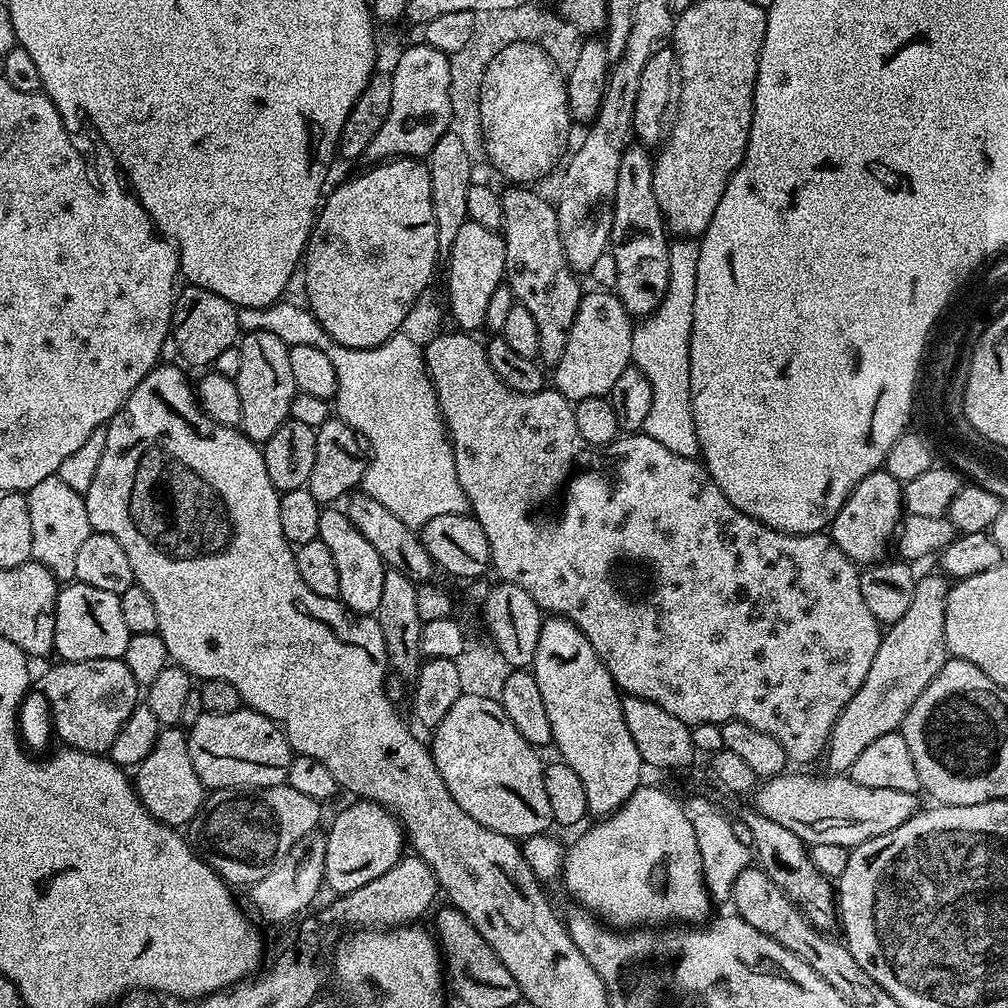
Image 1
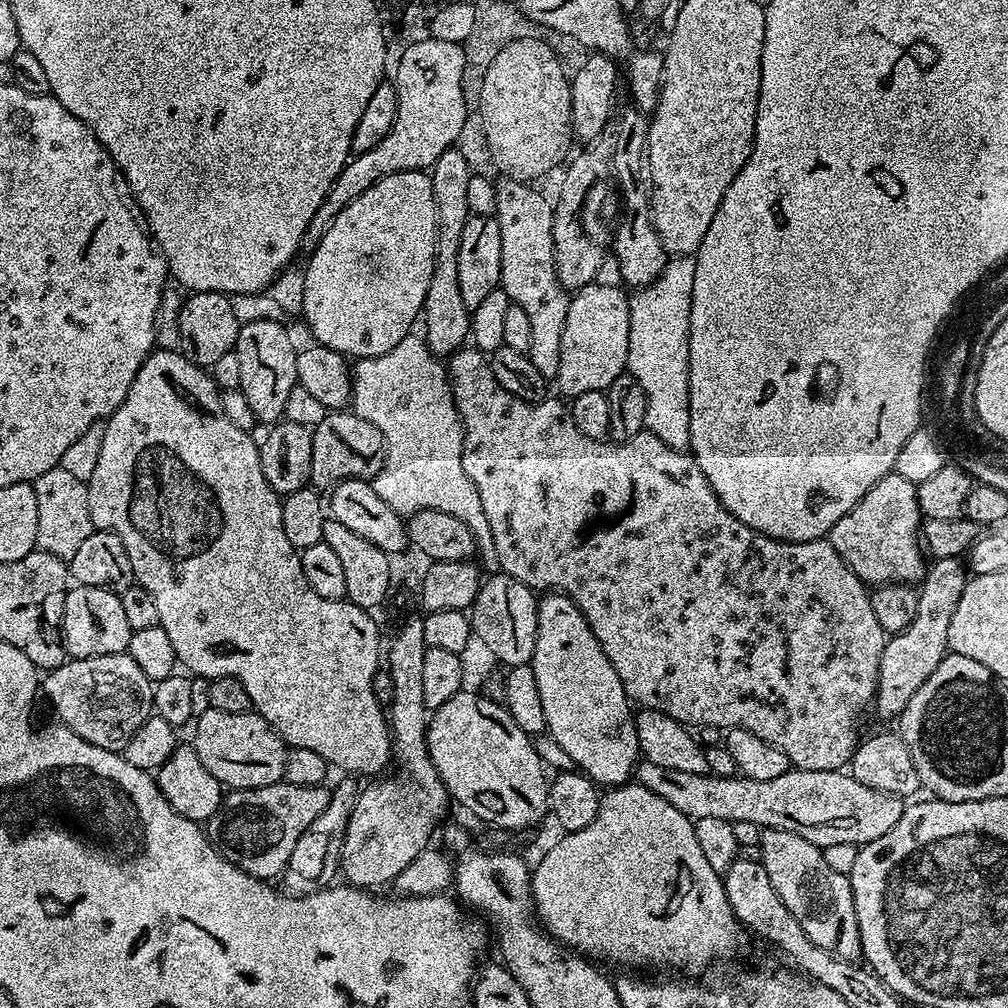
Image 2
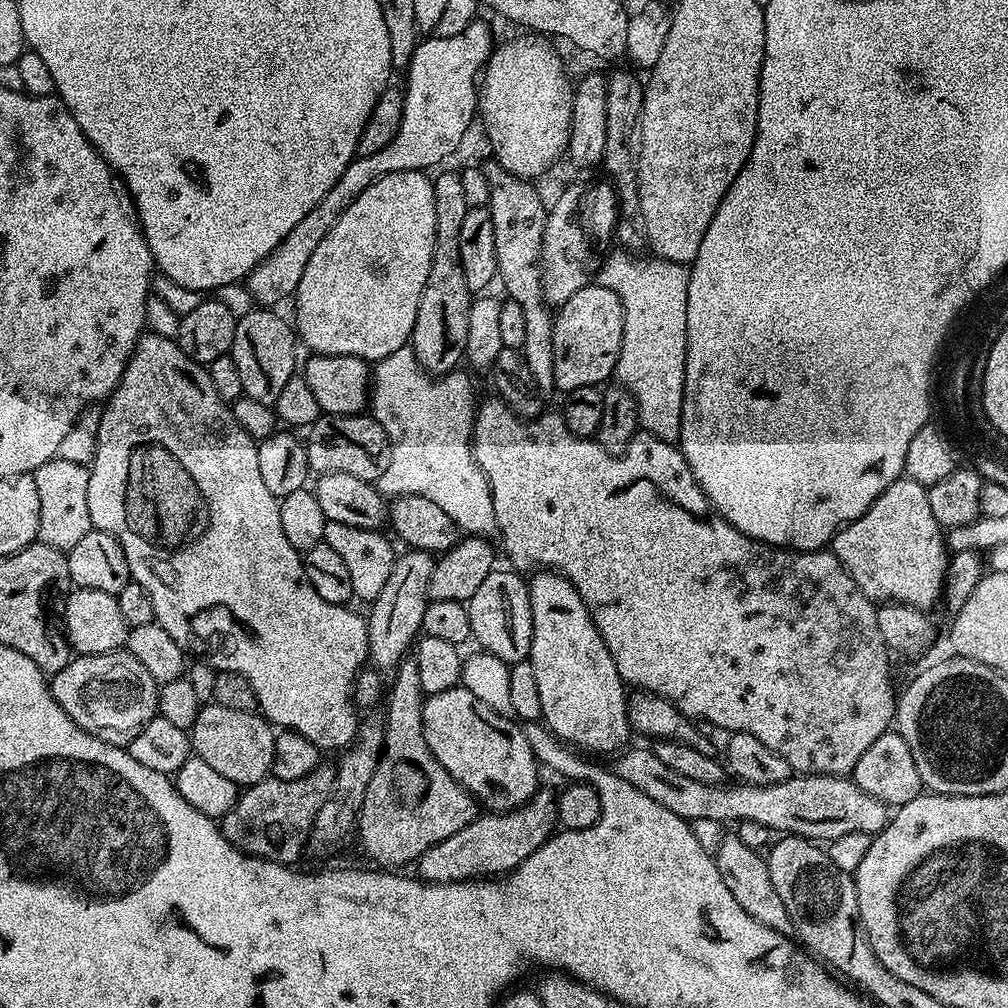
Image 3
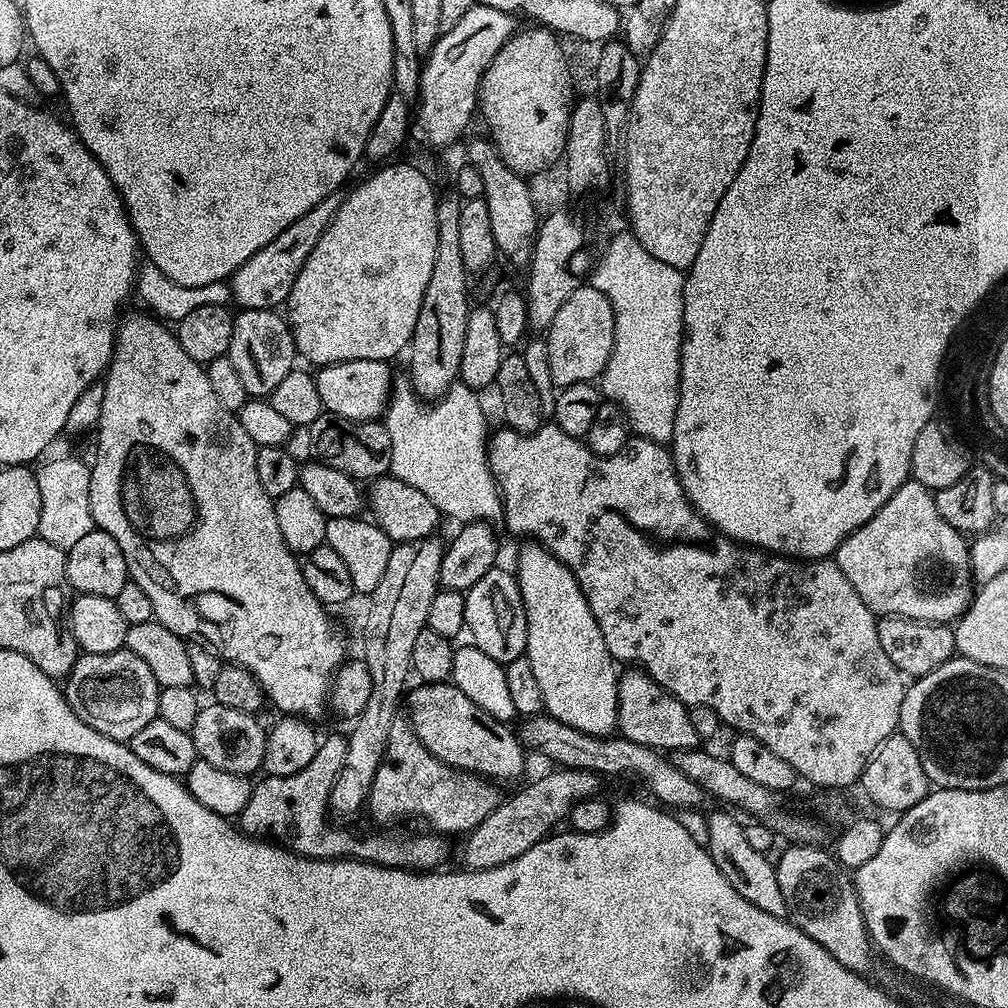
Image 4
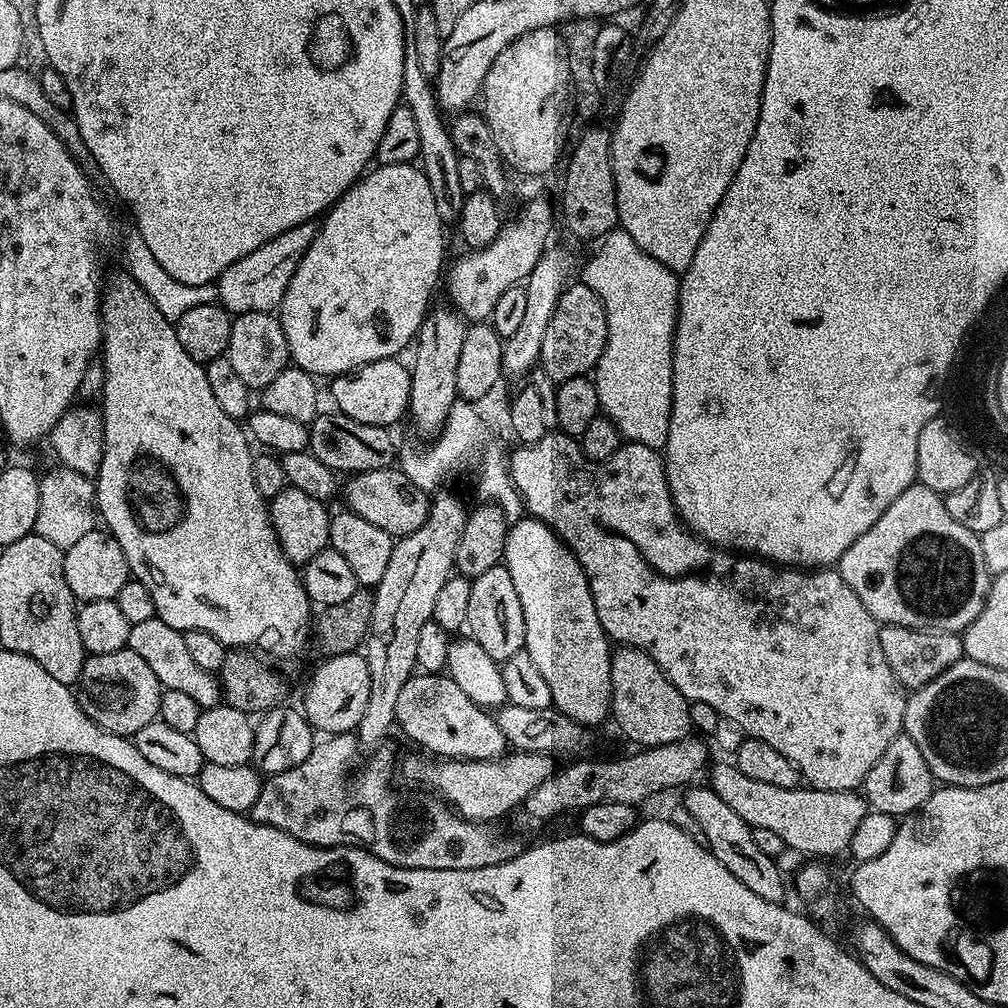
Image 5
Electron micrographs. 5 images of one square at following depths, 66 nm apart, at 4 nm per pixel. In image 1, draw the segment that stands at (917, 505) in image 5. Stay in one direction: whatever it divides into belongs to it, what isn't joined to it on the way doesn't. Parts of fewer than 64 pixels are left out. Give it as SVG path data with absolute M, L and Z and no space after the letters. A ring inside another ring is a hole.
M878 471L866 474L862 482L854 486L846 502L830 525L832 541L857 566L875 564L885 559L884 543L897 531L902 519L902 484L889 472Z

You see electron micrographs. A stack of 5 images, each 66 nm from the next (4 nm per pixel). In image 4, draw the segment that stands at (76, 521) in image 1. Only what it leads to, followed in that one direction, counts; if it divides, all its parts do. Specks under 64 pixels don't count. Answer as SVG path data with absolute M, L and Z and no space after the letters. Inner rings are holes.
M56 458L43 464L35 471L39 494L42 497L42 513L37 535L39 539L48 541L51 545L67 550L95 527L89 500L91 467L76 458Z

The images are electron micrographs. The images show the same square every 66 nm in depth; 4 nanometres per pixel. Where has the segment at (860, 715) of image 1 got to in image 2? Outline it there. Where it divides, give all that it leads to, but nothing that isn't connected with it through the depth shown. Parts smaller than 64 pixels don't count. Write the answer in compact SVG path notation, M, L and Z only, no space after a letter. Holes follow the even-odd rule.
M957 558L933 559L927 565L924 579L919 581L916 592L916 609L914 618L905 632L897 632L887 637L884 649L882 650L882 662L878 666L878 680L876 682L876 699L874 701L874 712L880 716L899 717L904 711L906 702L914 698L918 686L934 674L934 666L949 651L948 635L950 634L950 618L954 618L954 606L958 606L958 598L962 598L962 590L966 583L966 568Z

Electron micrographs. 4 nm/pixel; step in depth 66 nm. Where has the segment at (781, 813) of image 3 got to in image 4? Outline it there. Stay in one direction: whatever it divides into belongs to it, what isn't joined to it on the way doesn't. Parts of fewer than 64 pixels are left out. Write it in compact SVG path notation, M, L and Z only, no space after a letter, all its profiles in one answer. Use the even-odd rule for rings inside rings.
M537 714L519 721L518 735L521 744L529 753L541 752L548 760L553 760L553 765L562 768L577 768L590 770L601 777L607 776L633 776L640 784L648 787L652 796L657 796L661 805L672 810L699 809L700 803L706 800L706 794L698 782L686 778L678 766L672 764L671 759L663 751L638 746L638 742L630 742L625 736L613 734L611 736L591 736L582 734L582 730L574 730L558 718L547 714Z

